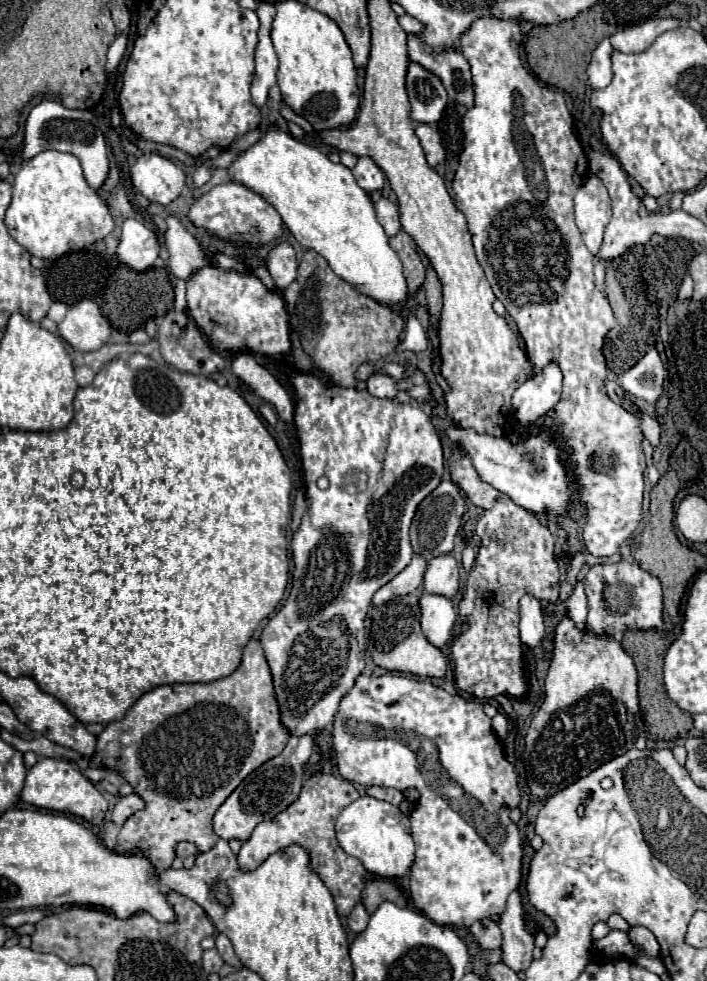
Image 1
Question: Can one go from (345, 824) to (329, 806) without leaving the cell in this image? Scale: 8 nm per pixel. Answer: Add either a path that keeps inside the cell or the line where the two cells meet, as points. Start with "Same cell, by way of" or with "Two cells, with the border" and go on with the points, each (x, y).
Two cells, with the border (363, 792), (361, 797), (350, 803), (338, 815), (335, 832), (339, 846), (348, 855), (359, 859), (366, 868), (368, 875)

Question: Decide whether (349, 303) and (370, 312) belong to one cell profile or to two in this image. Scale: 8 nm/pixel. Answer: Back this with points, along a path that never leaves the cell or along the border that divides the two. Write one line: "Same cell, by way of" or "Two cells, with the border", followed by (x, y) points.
Same cell, by way of (352, 309)

